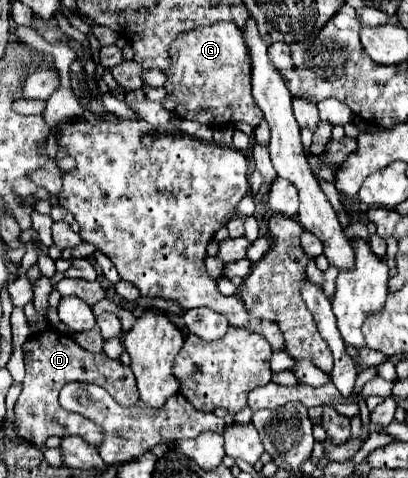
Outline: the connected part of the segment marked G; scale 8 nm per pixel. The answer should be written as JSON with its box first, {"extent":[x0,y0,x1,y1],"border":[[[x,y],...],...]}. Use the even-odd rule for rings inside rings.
{"extent":[161,21,263,127],"border":[[[217,21],[209,27],[181,33],[181,37],[175,37],[173,45],[169,45],[169,59],[171,67],[169,73],[165,73],[167,95],[161,99],[167,111],[209,127],[239,121],[251,127],[259,125],[263,113],[253,105],[253,95],[249,93],[249,51],[235,23]]]}

